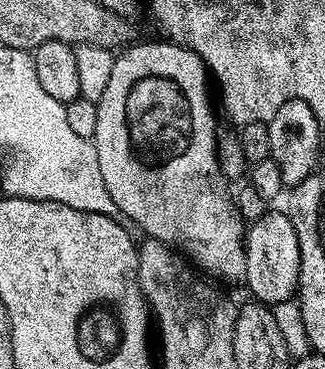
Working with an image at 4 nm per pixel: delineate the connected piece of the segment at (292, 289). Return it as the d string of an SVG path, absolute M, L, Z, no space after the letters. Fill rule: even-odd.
M268 212L260 220L249 223L246 232L246 277L244 286L263 304L291 301L298 289L298 277L302 268L300 240L289 213Z

